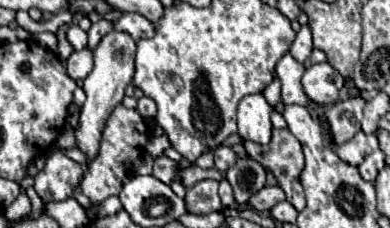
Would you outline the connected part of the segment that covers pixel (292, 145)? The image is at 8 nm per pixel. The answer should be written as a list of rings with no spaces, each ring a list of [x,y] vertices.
[[[272,130],[272,140],[268,146],[260,146],[254,142],[244,142],[246,152],[250,158],[258,160],[266,170],[270,170],[280,188],[286,192],[286,200],[302,212],[306,206],[304,200],[304,188],[300,184],[300,172],[304,168],[304,156],[302,156],[302,146],[294,138],[294,134],[286,130]]]

